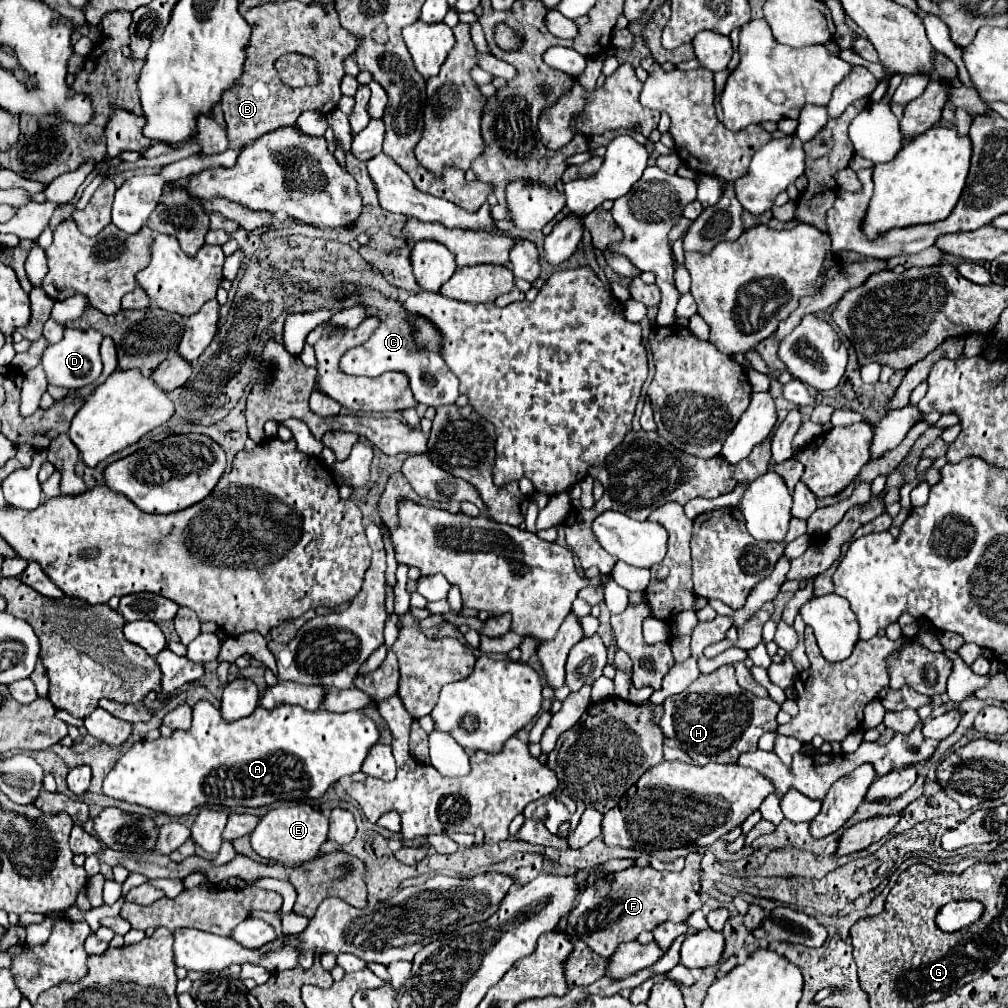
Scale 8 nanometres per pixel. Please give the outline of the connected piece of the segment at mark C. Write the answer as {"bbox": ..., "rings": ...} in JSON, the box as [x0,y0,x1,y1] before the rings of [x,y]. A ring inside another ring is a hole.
{"bbox":[332,284,458,406],"rings":[[[344,284],[332,288],[332,298],[334,300],[352,300],[354,304],[364,306],[366,316],[374,316],[380,320],[378,328],[372,332],[370,340],[364,344],[350,348],[342,360],[340,360],[340,370],[346,376],[358,376],[358,378],[378,378],[384,374],[384,370],[394,370],[406,374],[410,380],[410,390],[414,392],[414,400],[424,406],[442,406],[442,404],[454,404],[458,394],[458,378],[446,368],[442,358],[434,352],[428,352],[424,348],[418,350],[414,344],[414,328],[410,322],[410,314],[402,308],[400,300],[386,298],[384,294],[372,290],[372,288],[362,288],[356,284]]]}

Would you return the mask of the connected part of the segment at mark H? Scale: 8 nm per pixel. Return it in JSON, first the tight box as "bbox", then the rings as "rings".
{"bbox":[658,664,780,766],"rings":[[[734,664],[720,666],[712,674],[698,676],[684,692],[666,698],[658,728],[700,766],[708,762],[736,762],[740,754],[756,750],[762,734],[776,730],[780,706],[772,698],[758,698],[738,686]]]}

